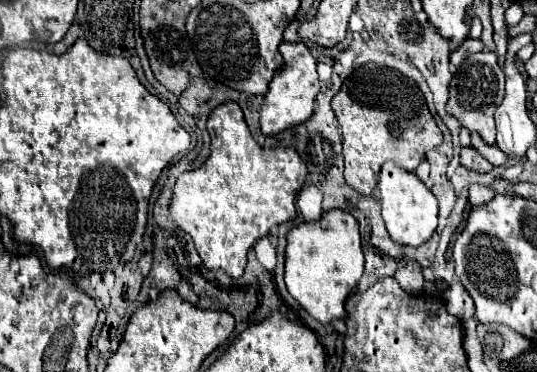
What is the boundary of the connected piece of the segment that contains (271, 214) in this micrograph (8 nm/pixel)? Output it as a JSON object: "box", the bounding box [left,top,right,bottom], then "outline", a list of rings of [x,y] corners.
{"box":[169,101,307,277],"outline":[[[235,101],[221,103],[211,111],[207,119],[207,131],[211,135],[211,155],[203,167],[181,173],[177,177],[173,197],[169,201],[169,213],[173,221],[193,237],[195,249],[201,255],[205,267],[223,269],[231,277],[241,277],[247,263],[247,251],[253,247],[253,243],[267,235],[273,225],[295,219],[295,197],[305,183],[307,167],[293,147],[259,147],[247,129],[241,107]]]}

